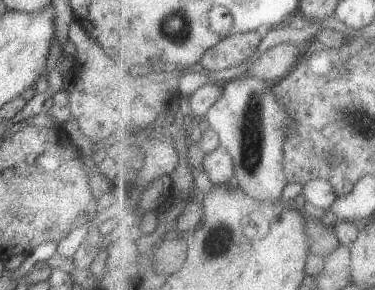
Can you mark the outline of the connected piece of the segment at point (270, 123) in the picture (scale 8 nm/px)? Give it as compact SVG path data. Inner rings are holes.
M243 76L224 84L225 95L214 106L206 119L210 123L210 129L220 134L224 148L230 150L236 162L236 185L238 185L248 196L254 200L266 202L279 198L284 194L284 188L288 186L289 180L286 176L286 154L285 147L290 136L290 128L294 124L288 106L274 94L276 82L262 80L262 78L248 78Z

